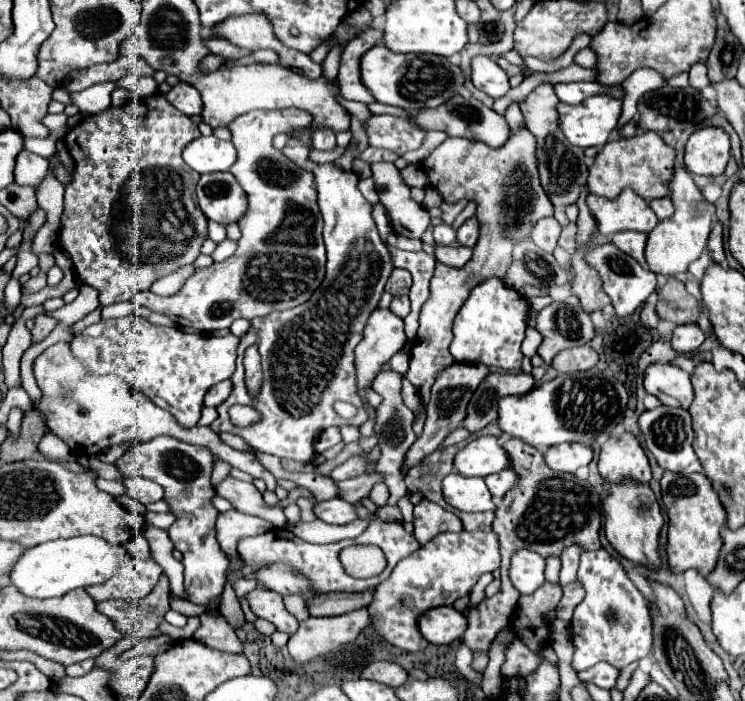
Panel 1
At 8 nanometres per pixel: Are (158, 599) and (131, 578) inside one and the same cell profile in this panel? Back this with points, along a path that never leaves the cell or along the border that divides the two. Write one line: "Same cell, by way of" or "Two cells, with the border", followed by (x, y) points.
Two cells, with the border (96, 603), (106, 603), (109, 600), (120, 599), (124, 601), (144, 600), (151, 594), (153, 588), (158, 585), (159, 580), (164, 575)

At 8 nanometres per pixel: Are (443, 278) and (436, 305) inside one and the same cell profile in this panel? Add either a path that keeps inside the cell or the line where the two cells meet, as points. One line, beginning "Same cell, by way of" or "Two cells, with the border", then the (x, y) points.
Same cell, by way of (439, 292)

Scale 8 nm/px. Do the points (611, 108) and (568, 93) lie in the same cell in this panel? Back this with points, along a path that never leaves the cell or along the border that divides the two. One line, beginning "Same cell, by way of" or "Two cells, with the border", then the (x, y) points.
Two cells, with the border (560, 102), (577, 105), (585, 98), (596, 93), (610, 93), (610, 95), (622, 99)

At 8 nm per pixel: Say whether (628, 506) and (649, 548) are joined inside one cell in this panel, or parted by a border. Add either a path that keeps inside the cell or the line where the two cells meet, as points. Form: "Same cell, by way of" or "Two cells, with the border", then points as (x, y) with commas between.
Same cell, by way of (651, 536)

